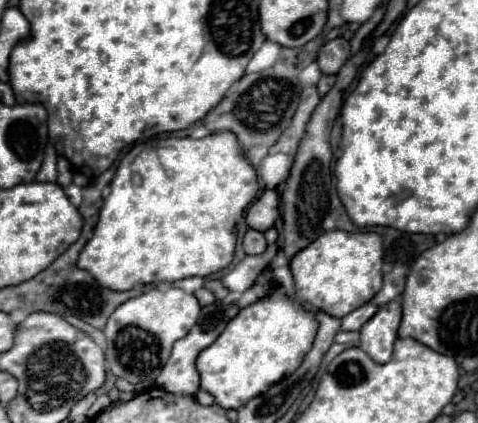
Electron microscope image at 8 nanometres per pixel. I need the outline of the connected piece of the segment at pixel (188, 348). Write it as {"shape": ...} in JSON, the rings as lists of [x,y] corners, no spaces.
{"shape":[[[213,302],[209,306],[203,306],[199,322],[191,328],[191,332],[185,338],[175,342],[171,358],[167,360],[167,366],[163,366],[163,370],[161,370],[159,378],[157,378],[159,380],[159,388],[163,388],[163,390],[167,390],[171,394],[195,396],[195,392],[199,390],[199,374],[197,374],[197,368],[195,368],[197,354],[217,340],[217,336],[225,330],[229,320],[233,320],[239,314],[239,310],[241,308],[237,304],[227,304],[227,302]]]}

